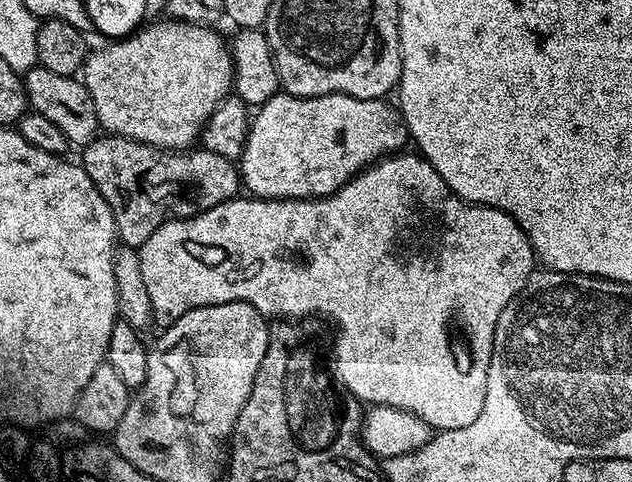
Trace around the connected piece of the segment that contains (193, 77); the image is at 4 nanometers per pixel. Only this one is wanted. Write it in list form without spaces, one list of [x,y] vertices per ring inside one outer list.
[[[163,18],[160,24],[148,23],[140,27],[134,34],[116,39],[114,42],[107,42],[104,48],[88,51],[87,60],[81,69],[81,79],[84,86],[89,90],[93,98],[93,106],[97,110],[99,127],[104,133],[114,134],[116,136],[127,136],[131,140],[140,140],[142,144],[151,144],[155,148],[166,148],[168,150],[187,150],[192,147],[191,144],[200,139],[205,122],[217,110],[220,102],[232,91],[235,78],[235,66],[231,63],[231,49],[228,41],[222,40],[214,31],[214,27],[205,24],[189,24],[186,20],[177,20],[174,18]]]

